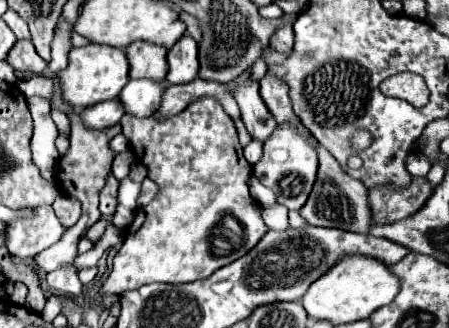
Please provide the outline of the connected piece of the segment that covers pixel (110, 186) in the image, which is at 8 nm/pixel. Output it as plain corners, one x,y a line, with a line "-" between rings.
110,173
106,177
104,189
100,191
100,211
102,211
102,215
112,215
114,213
114,207
116,207
116,191
118,191
118,181

